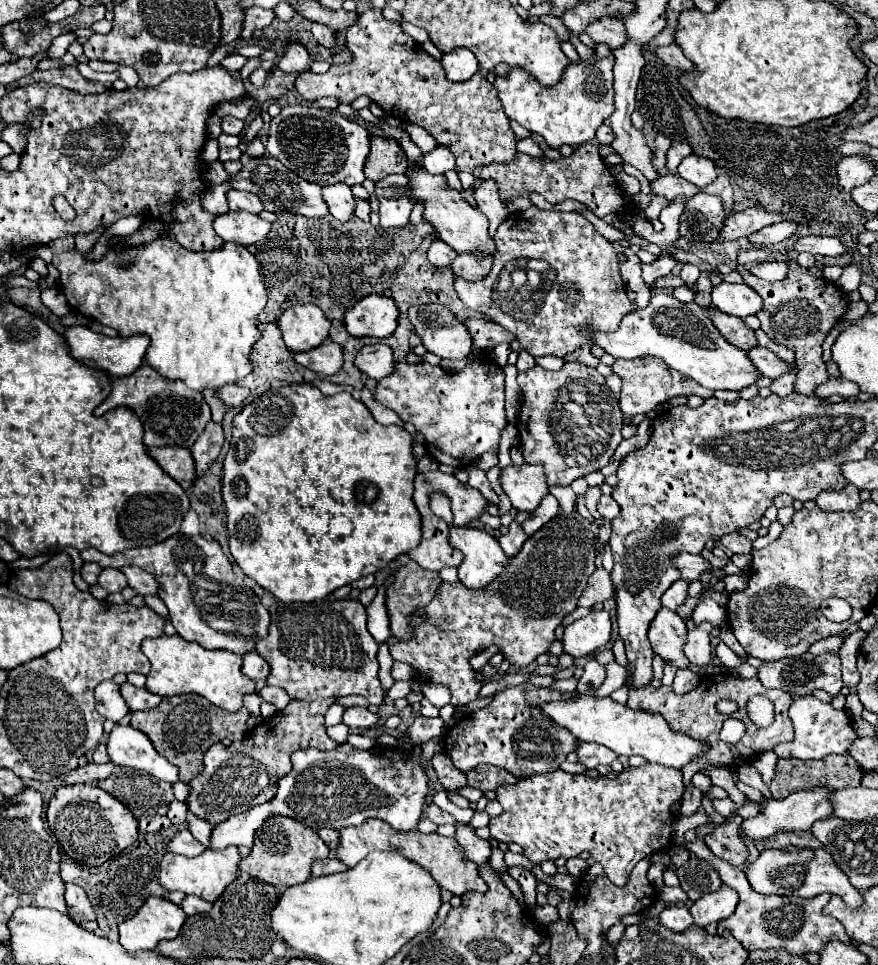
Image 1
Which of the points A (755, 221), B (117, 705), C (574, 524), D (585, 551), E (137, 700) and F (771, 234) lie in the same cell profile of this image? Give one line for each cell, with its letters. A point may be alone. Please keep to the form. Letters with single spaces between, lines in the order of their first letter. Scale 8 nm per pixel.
A
B
C D
E
F

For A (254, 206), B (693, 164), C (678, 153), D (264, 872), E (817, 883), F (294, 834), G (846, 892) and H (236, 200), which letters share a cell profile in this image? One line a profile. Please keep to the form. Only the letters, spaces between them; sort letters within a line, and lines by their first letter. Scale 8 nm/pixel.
A H
B
C
D F
E G

